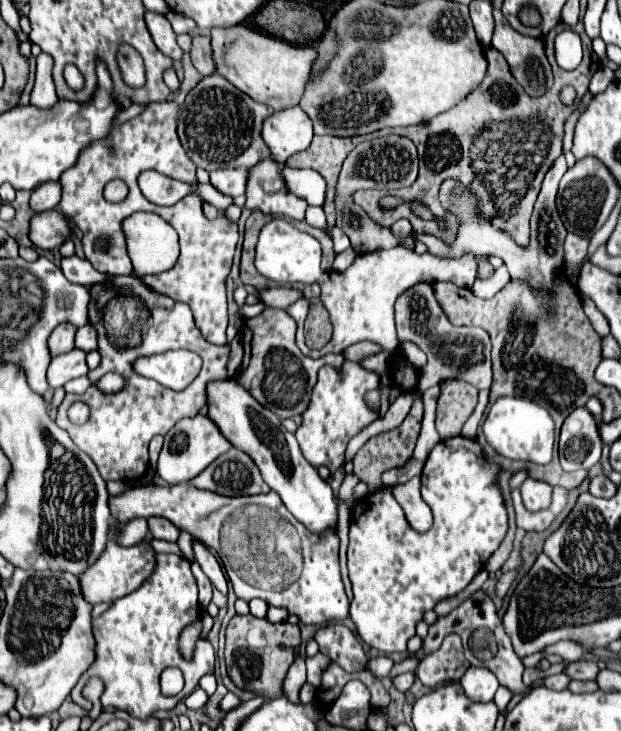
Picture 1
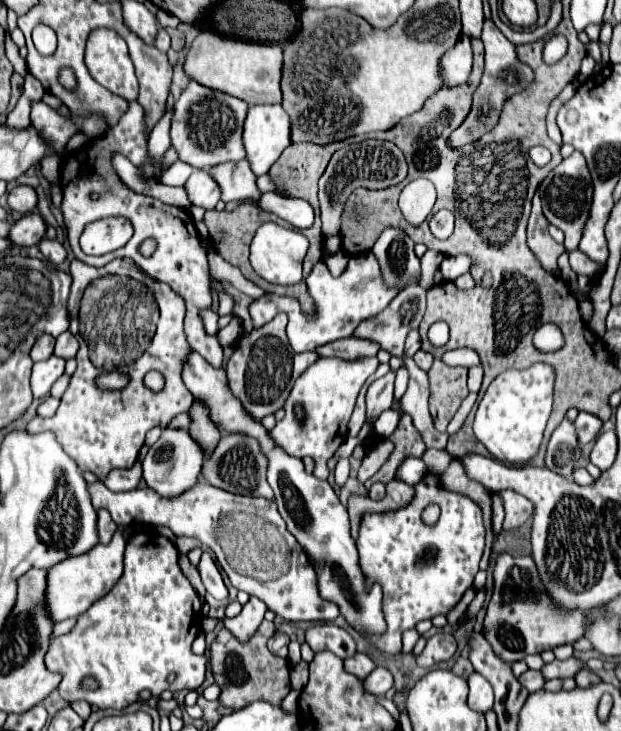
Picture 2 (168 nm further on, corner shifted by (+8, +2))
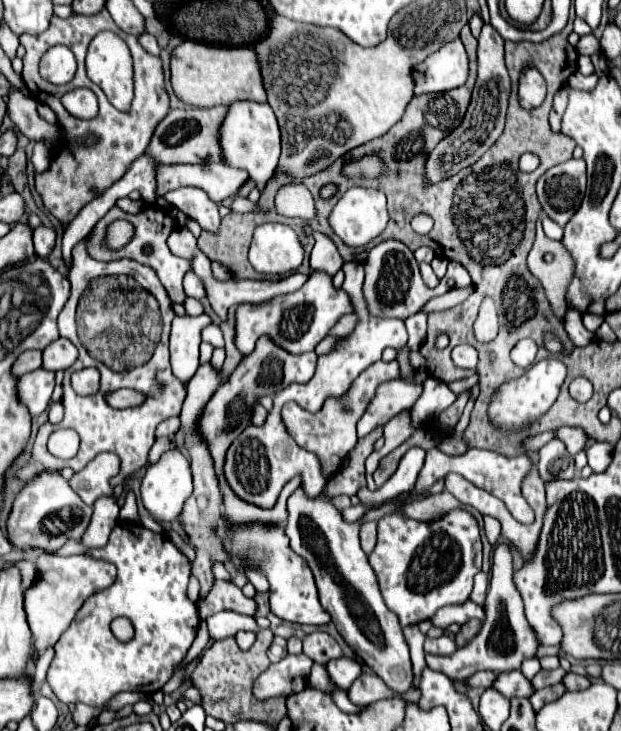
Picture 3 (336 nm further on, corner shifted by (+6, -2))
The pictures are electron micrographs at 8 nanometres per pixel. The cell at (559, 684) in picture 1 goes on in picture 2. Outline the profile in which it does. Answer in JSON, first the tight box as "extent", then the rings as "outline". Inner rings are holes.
{"extent":[518,670,544,692],"outline":[[[526,670],[524,674],[520,674],[518,676],[518,682],[526,688],[526,690],[530,690],[530,692],[538,692],[538,690],[542,690],[542,686],[544,686],[544,676],[540,674],[540,672],[536,672],[536,670]]]}

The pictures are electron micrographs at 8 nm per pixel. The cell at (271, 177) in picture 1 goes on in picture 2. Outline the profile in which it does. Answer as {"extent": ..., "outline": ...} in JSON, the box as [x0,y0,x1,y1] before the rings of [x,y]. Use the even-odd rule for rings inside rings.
{"extent":[210,160,260,202],"outline":[[[248,160],[238,162],[224,162],[214,168],[210,168],[210,176],[216,180],[222,192],[224,202],[232,200],[252,200],[260,196],[260,190],[256,188],[256,176],[250,170]]]}

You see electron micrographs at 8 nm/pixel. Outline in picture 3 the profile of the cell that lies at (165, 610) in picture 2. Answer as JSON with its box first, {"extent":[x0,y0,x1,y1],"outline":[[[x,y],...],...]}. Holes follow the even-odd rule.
{"extent":[46,520,200,710],"outline":[[[120,520],[108,544],[88,552],[94,558],[116,564],[118,578],[110,588],[92,594],[70,628],[60,636],[46,682],[64,704],[82,702],[102,710],[118,692],[138,688],[146,692],[160,690],[174,674],[174,668],[186,658],[196,638],[200,616],[196,602],[186,594],[190,562],[164,534],[154,534],[144,526]],[[120,616],[128,618],[134,626],[134,638],[128,642],[120,642],[110,630],[110,622]]]}

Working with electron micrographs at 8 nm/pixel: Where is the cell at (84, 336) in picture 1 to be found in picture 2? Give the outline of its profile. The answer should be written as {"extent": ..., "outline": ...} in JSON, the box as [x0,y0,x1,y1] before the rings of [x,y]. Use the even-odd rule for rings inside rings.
{"extent":[54,332,78,360],"outline":[[[64,332],[64,334],[60,334],[60,336],[56,338],[54,356],[68,360],[68,358],[74,358],[74,356],[76,356],[76,350],[78,350],[78,340],[76,340],[76,336]]]}

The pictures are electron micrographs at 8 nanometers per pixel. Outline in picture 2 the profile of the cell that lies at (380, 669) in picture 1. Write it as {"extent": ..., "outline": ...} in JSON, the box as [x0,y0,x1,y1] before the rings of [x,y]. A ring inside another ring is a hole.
{"extent":[344,654,374,678],"outline":[[[354,654],[352,658],[344,660],[344,670],[358,676],[358,678],[366,678],[366,674],[370,674],[374,670],[374,662],[366,656],[366,654]]]}

